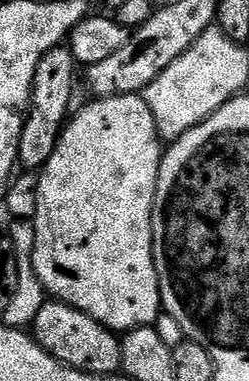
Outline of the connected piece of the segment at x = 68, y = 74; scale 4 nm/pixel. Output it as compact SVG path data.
M69 45L53 46L40 60L34 77L34 90L30 93L30 109L22 127L18 145L18 162L26 170L41 171L48 164L58 143L58 137L68 121L68 100L72 100L72 88L76 81L76 63Z

